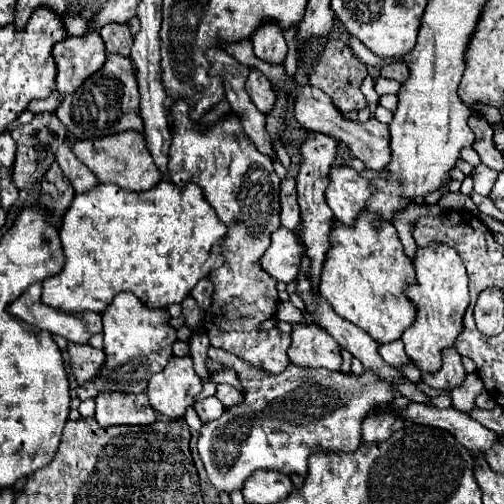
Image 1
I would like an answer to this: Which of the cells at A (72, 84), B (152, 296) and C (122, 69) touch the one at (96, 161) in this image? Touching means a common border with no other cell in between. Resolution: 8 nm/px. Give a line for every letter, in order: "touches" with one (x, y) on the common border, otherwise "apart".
A: apart
B: touches (132, 189)
C: touches (109, 135)

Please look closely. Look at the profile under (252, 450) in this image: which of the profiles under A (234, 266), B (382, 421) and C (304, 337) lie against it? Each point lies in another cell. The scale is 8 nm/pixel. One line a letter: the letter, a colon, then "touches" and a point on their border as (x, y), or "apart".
A: touches (249, 361)
B: touches (361, 426)
C: touches (313, 368)

